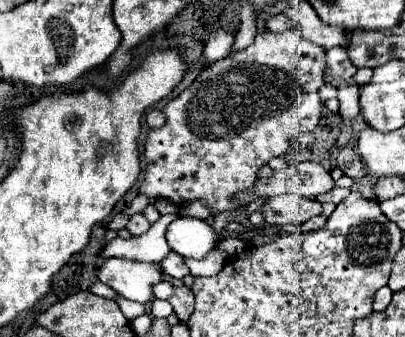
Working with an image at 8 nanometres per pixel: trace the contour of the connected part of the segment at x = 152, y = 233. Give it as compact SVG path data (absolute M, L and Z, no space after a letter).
M177 214L161 216L147 230L147 234L133 236L129 240L115 238L103 248L103 258L127 258L137 262L161 262L169 252L169 244L165 240L167 226L177 218Z

